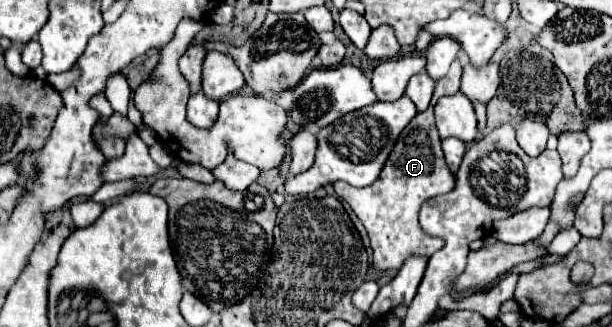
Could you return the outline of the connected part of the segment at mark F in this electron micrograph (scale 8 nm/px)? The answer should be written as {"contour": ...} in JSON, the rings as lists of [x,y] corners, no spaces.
{"contour":[[[456,59],[448,75],[436,83],[432,105],[424,113],[418,113],[412,123],[406,125],[406,129],[400,133],[390,157],[386,159],[386,167],[382,167],[382,173],[378,175],[378,181],[366,187],[352,187],[346,181],[334,181],[332,185],[336,195],[348,201],[356,217],[366,227],[372,243],[372,269],[378,273],[390,269],[398,271],[408,255],[430,257],[444,245],[440,237],[430,237],[428,233],[422,233],[422,227],[418,223],[418,211],[426,199],[450,193],[454,189],[456,177],[450,173],[444,161],[440,137],[434,123],[434,105],[442,95],[454,95],[460,89],[460,75],[462,69]]]}

